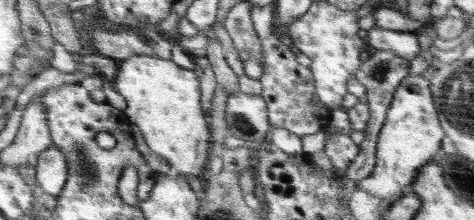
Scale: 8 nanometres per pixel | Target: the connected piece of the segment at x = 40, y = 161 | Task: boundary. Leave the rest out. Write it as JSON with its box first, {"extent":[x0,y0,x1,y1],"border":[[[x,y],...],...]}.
{"extent":[33,145,67,196],"border":[[[52,145],[34,157],[33,166],[36,184],[45,193],[58,196],[67,180],[67,162],[63,152]]]}

